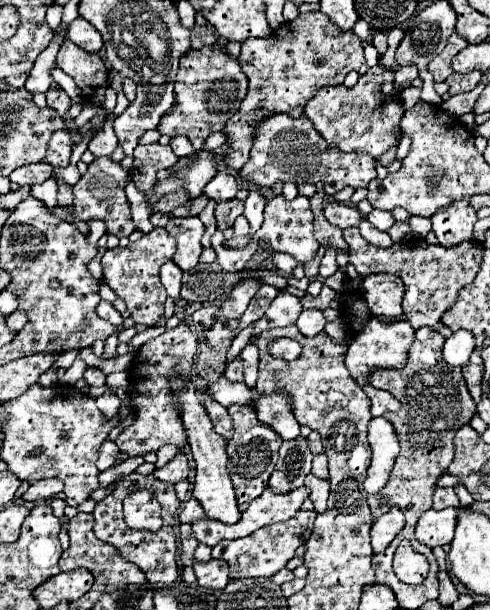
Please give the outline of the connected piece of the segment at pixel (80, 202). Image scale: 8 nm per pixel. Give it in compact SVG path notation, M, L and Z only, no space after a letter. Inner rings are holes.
M96 158L86 174L74 184L72 192L74 192L74 216L82 222L90 222L90 220L102 220L106 224L106 232L108 234L114 234L118 238L122 236L130 236L136 226L132 222L132 216L130 216L130 204L126 200L126 194L124 194L124 186L126 186L126 180L128 180L128 172L112 162L112 158Z

